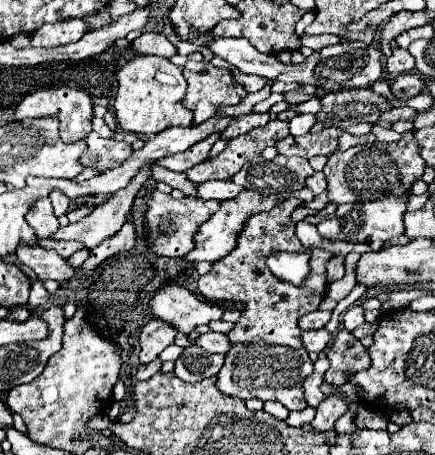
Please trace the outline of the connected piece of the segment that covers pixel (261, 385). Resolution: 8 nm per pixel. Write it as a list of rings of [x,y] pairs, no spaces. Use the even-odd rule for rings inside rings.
[[[289,197],[283,203],[279,203],[277,207],[273,207],[271,211],[253,215],[249,219],[249,223],[245,223],[245,227],[239,235],[239,243],[231,251],[231,255],[219,259],[213,265],[211,273],[199,277],[199,281],[197,281],[197,289],[207,301],[213,301],[213,303],[239,301],[245,305],[241,311],[241,319],[227,333],[227,337],[231,341],[231,349],[225,353],[225,365],[217,375],[219,393],[227,395],[227,397],[237,397],[243,401],[247,401],[247,399],[261,399],[261,401],[277,399],[289,411],[303,411],[307,407],[307,403],[303,399],[303,381],[305,381],[305,377],[309,377],[313,373],[313,361],[309,359],[309,353],[305,351],[305,347],[301,343],[301,329],[297,327],[297,321],[299,321],[299,317],[303,317],[319,307],[319,303],[327,291],[327,263],[333,257],[333,253],[329,253],[329,251],[307,249],[301,245],[301,241],[295,235],[295,221],[291,219],[291,213],[297,207],[303,207],[303,201],[299,197]],[[277,251],[309,253],[311,255],[311,261],[309,261],[311,271],[309,271],[309,277],[305,277],[305,283],[301,287],[279,281],[265,265],[265,259]]]

